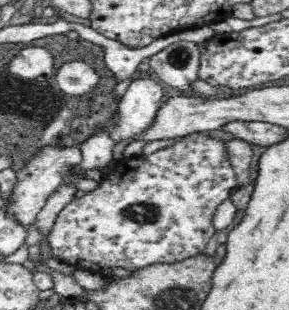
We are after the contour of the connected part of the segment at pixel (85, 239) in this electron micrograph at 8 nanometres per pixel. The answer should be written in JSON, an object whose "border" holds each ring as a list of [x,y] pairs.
{"border":[[[201,132],[182,137],[174,145],[147,156],[124,157],[114,162],[97,189],[70,201],[56,216],[54,225],[45,235],[52,255],[75,269],[87,269],[109,277],[112,267],[142,269],[148,265],[184,261],[202,253],[217,232],[212,217],[218,206],[231,197],[234,187],[239,186],[227,145],[226,141]]]}

